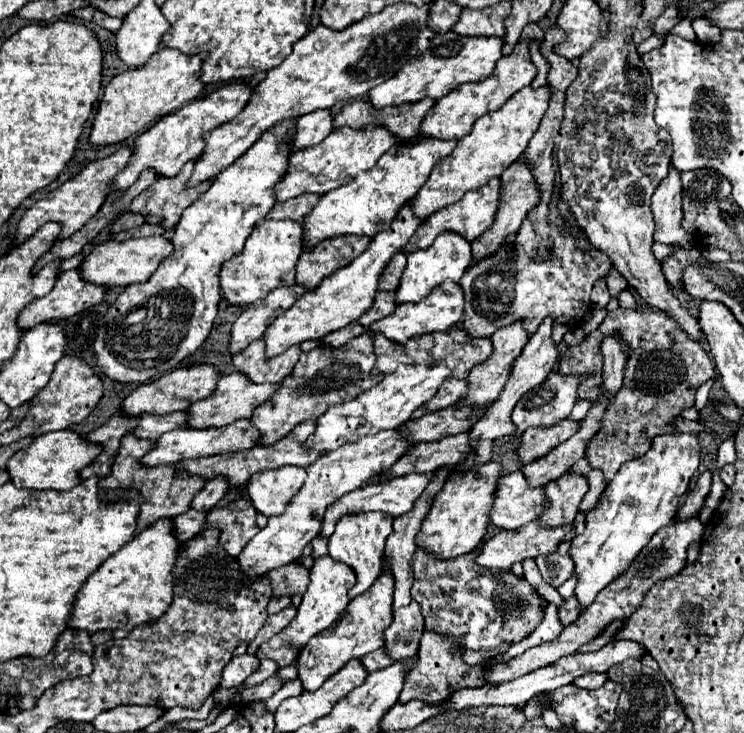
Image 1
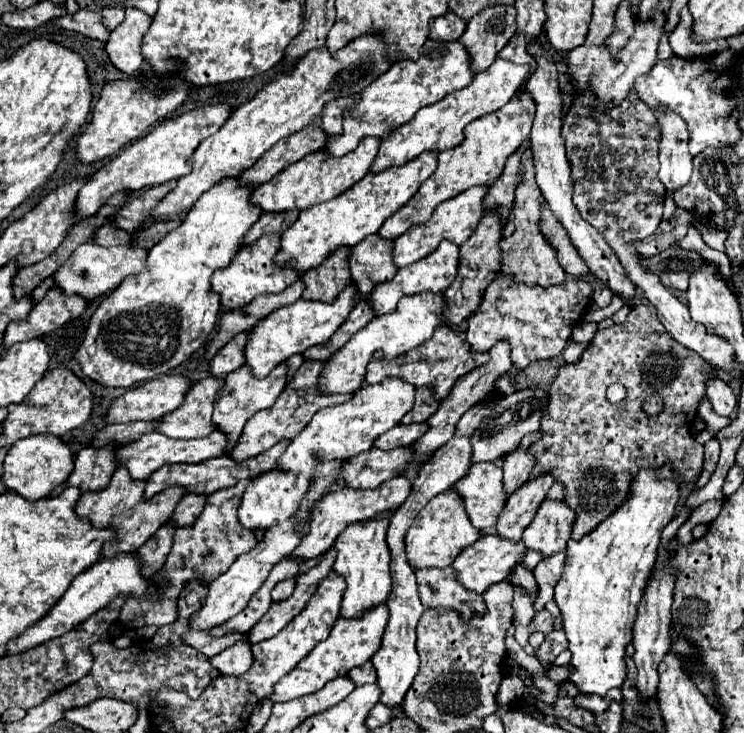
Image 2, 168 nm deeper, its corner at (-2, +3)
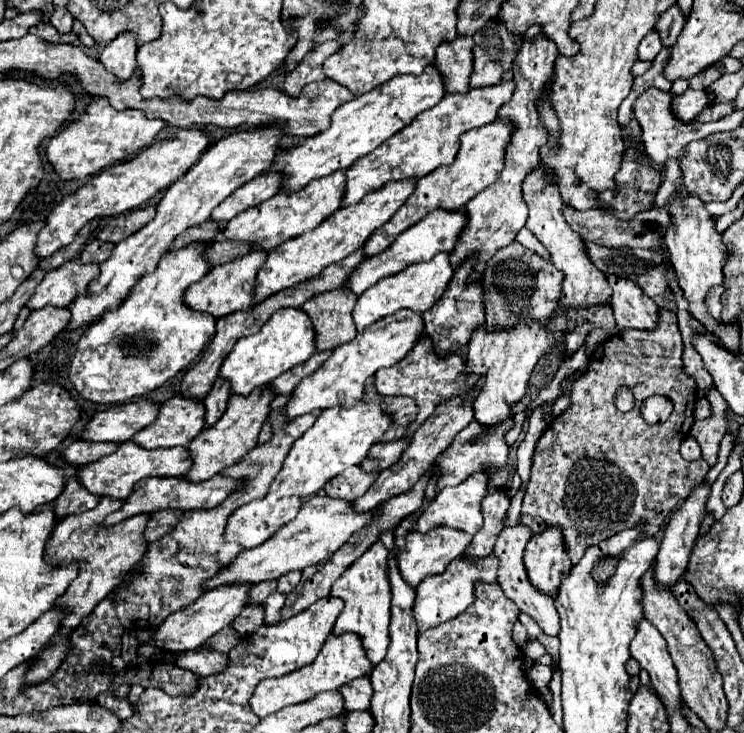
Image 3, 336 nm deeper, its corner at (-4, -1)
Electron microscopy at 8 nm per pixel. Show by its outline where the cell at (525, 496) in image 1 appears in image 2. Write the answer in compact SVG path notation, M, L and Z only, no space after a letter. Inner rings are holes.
M475 463L469 467L469 473L453 485L461 493L469 521L473 521L479 531L491 529L505 507L507 495L501 479L503 471L495 463Z

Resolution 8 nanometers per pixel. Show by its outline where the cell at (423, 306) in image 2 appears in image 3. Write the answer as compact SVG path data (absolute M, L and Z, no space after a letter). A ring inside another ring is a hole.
M401 309L395 315L375 321L375 325L367 327L363 333L357 333L355 339L339 345L333 351L333 355L313 375L305 377L293 389L293 397L287 403L287 417L297 417L297 415L311 413L315 409L329 409L335 405L343 405L347 401L361 399L365 381L377 369L399 363L413 349L413 345L421 339L423 331L425 331L423 317L411 309Z

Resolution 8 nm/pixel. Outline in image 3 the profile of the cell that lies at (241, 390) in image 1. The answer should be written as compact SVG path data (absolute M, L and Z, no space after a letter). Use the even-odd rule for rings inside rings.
M173 397L161 405L159 417L133 439L145 449L157 447L189 447L205 427L205 405L201 399Z

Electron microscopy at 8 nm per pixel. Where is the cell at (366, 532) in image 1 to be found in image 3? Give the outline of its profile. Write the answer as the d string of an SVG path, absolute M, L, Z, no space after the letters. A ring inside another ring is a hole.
M375 541L347 571L333 583L331 595L341 597L345 601L345 609L335 621L333 633L357 633L363 639L363 647L367 649L367 657L373 665L377 665L389 645L389 609L391 609L391 583L387 569L389 551L381 541Z

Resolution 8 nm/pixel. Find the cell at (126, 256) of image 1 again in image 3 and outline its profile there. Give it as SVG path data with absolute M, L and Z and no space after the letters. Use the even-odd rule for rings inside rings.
M79 259L65 261L61 267L49 271L37 285L35 295L29 299L31 309L45 305L67 307L79 295L89 295L89 283L99 277L99 263L81 263Z

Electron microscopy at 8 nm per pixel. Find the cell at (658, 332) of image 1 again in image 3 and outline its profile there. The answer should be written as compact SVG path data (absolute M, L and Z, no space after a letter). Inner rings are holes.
M659 309L657 325L655 325L655 329L651 329L651 331L625 329L625 331L619 331L617 335L609 337L609 339L603 341L603 343L593 351L593 355L589 357L587 371L585 371L579 379L575 379L573 389L571 389L571 403L569 403L569 407L567 407L561 415L557 415L557 417L547 425L545 433L539 437L539 441L537 441L537 445L535 445L535 451L533 451L533 457L531 457L531 481L529 481L529 487L527 487L525 497L523 497L523 513L525 513L525 515L537 515L537 517L545 519L547 525L559 525L559 527L563 529L563 537L567 537L567 551L569 551L569 557L571 557L573 565L575 565L575 561L579 561L579 559L583 557L583 553L585 553L587 547L597 545L597 543L605 541L607 537L611 537L611 535L615 535L615 533L619 533L619 531L623 531L623 529L629 529L631 525L635 525L635 521L645 519L645 521L647 521L647 531L649 531L651 535L655 535L655 533L659 531L661 523L667 519L667 515L691 495L693 487L697 487L697 485L701 485L701 483L705 481L705 475L707 475L707 471L709 471L707 461L703 461L703 459L699 459L699 461L685 461L685 459L681 457L681 453L679 453L679 447L681 447L681 443L689 437L691 427L693 427L693 421L695 421L695 419L693 419L695 401L697 401L697 387L695 387L695 381L683 371L683 341L681 341L681 333L679 333L679 327L677 327L677 315L675 315L673 311ZM621 387L627 387L627 389L633 393L633 397L635 397L635 407L633 407L629 413L621 413L621 411L615 407L615 397L617 397L617 391L619 391ZM651 395L665 395L665 397L669 397L669 399L673 401L673 405L675 405L673 417L669 417L665 423L655 425L655 427L647 425L647 423L643 421L641 413L639 413L641 403L643 403L647 397L651 397Z

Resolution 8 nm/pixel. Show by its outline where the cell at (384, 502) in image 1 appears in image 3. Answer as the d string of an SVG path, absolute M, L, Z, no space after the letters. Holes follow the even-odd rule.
M313 495L301 505L295 521L287 523L283 529L279 529L279 533L275 533L275 537L267 539L263 545L239 553L239 557L223 573L219 573L207 583L207 589L215 589L227 583L271 581L271 579L279 579L289 571L303 571L311 565L317 565L327 557L331 557L353 533L363 529L363 525L369 523L373 515L379 513L381 507L383 505L377 505L371 511L359 513L355 511L351 501L333 499L329 495Z

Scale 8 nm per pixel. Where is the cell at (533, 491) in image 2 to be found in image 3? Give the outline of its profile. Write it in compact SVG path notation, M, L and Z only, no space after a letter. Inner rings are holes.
M517 523L513 527L503 527L501 533L497 535L497 543L495 543L495 555L499 557L499 585L501 589L505 591L505 595L527 615L531 615L539 625L541 629L547 633L547 635L557 635L559 633L559 615L557 615L557 609L553 605L553 599L545 593L541 593L539 589L535 589L535 585L531 585L529 577L527 577L527 569L523 565L523 549L527 545L531 537L531 529L523 523Z

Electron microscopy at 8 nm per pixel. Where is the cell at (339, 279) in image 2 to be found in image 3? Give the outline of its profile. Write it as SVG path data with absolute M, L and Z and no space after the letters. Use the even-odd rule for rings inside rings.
M333 289L319 293L305 301L303 311L311 317L315 331L319 333L319 349L335 349L357 335L353 323L353 307L357 303L357 295L349 289Z

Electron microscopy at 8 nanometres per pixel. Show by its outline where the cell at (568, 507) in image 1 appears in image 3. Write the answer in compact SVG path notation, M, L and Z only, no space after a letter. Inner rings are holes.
M557 525L531 535L525 547L525 567L529 581L549 597L555 597L561 573L567 573L567 569L571 569L563 531Z

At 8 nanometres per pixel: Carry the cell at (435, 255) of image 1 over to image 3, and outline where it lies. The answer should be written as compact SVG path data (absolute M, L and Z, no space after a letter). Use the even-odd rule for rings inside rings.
M437 253L431 261L427 263L415 263L407 269L403 269L397 275L391 275L387 279L381 279L379 283L371 285L359 299L357 305L353 309L353 319L357 325L357 331L367 329L369 325L373 325L377 319L387 317L397 313L399 309L407 307L413 309L417 313L423 313L427 309L431 309L435 305L435 301L439 301L439 297L445 293L449 281L453 277L453 269L451 269L451 261L449 261L449 253Z

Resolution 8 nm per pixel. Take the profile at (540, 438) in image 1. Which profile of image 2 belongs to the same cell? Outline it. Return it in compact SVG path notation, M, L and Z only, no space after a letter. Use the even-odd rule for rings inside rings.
M513 451L505 457L505 463L503 463L503 483L505 483L505 493L511 495L513 489L521 487L531 469L535 465L535 459L529 457L527 451Z

